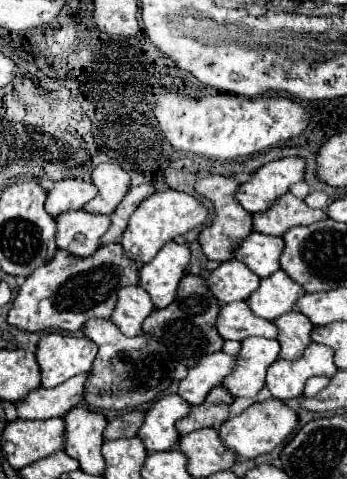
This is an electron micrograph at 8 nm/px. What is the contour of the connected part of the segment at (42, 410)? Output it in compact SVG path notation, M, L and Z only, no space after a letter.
M89 372L77 374L71 380L55 388L39 388L27 396L27 400L17 402L19 418L27 420L45 420L55 416L67 416L67 412L79 406L85 400L85 384Z

